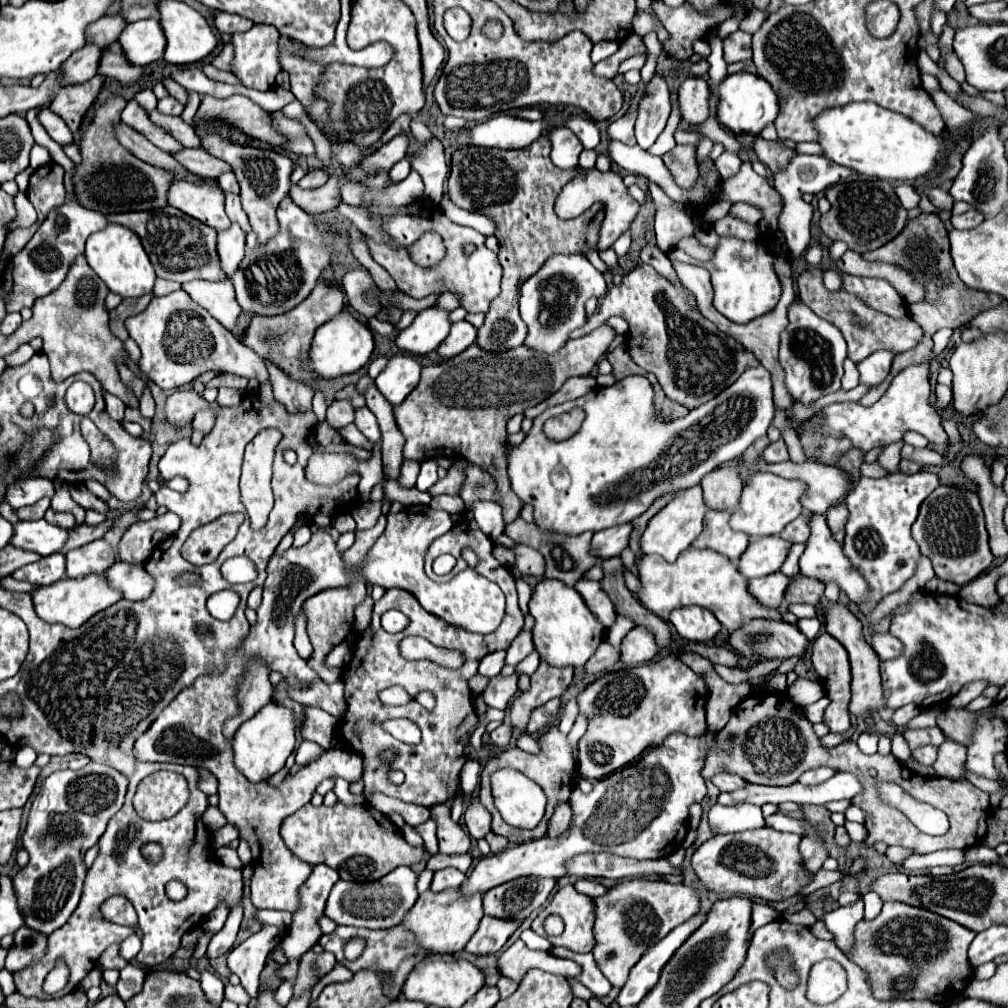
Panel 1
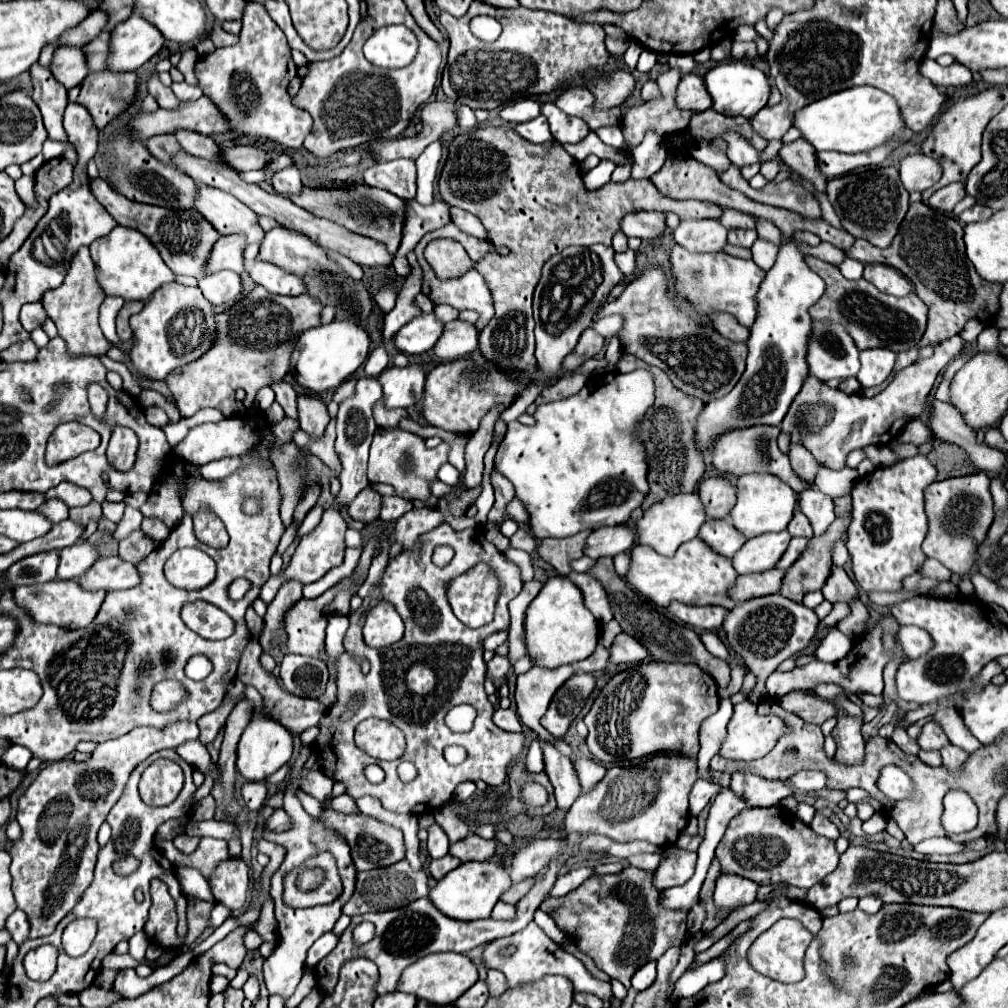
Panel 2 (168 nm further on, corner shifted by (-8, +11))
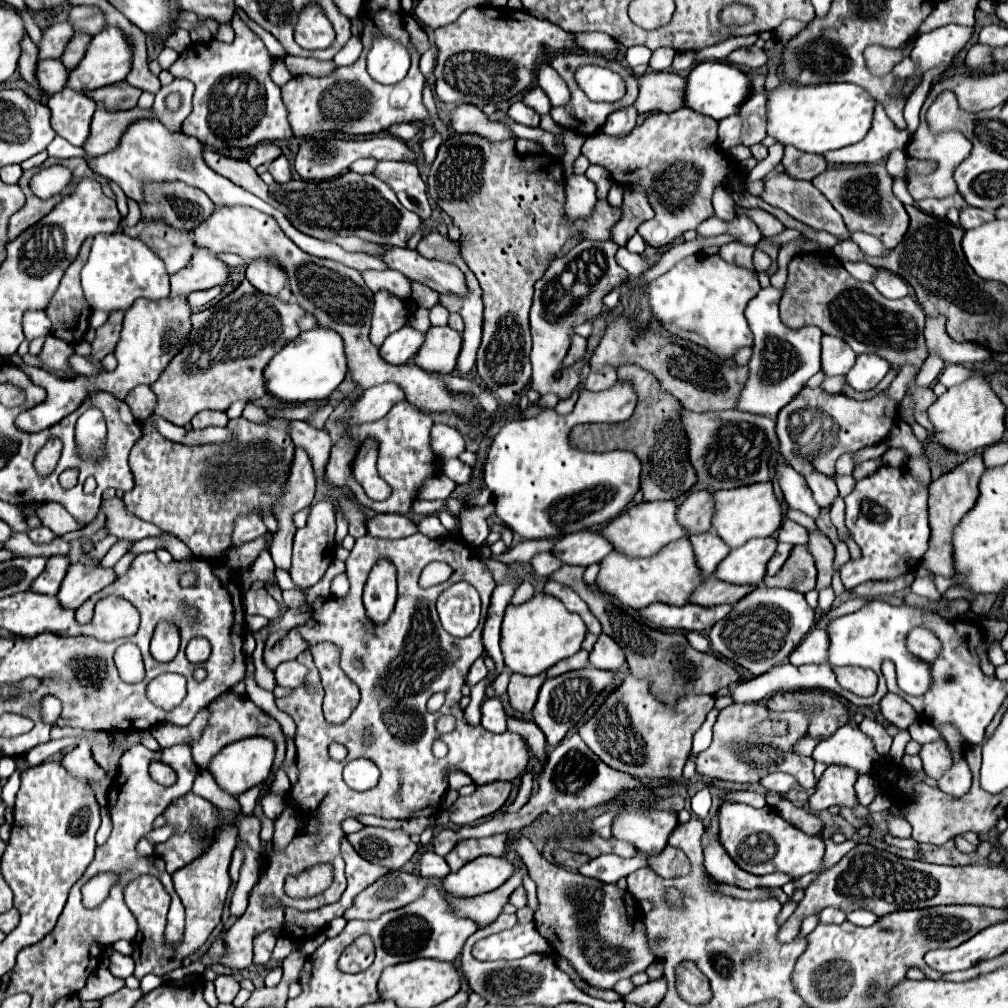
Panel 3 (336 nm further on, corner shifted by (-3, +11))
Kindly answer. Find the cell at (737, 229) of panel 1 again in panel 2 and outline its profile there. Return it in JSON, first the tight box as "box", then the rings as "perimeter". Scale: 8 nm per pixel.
{"box":[728,230,756,248],"perimeter":[[[730,230],[728,232],[728,244],[742,246],[742,248],[752,248],[756,242],[756,230]]]}

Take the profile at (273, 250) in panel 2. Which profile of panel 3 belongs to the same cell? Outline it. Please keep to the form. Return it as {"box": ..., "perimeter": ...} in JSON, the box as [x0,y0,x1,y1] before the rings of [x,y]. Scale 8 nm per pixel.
{"box":[247,260,287,294],"perimeter":[[[253,260],[247,264],[247,280],[263,294],[277,294],[287,284],[287,272],[275,260]]]}

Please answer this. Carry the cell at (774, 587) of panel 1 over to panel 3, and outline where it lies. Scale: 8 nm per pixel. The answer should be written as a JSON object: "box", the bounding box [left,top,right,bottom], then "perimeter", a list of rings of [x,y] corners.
{"box":[691,576,757,606],"perimeter":[[[709,576],[709,580],[705,580],[703,586],[699,586],[695,590],[695,594],[691,596],[691,604],[699,604],[699,606],[717,606],[717,604],[735,604],[739,602],[743,596],[747,596],[749,592],[753,592],[757,586],[755,584],[727,584],[723,580],[717,580],[715,576]]]}

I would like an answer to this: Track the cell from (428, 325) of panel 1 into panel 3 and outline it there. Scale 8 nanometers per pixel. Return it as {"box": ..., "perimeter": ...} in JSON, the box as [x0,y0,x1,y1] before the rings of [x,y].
{"box":[381,324,425,364],"perimeter":[[[407,324],[401,330],[387,336],[387,340],[381,346],[381,358],[389,364],[407,364],[419,352],[423,340],[425,334]]]}

